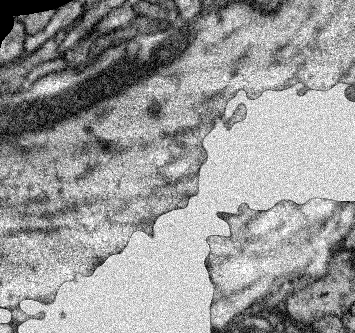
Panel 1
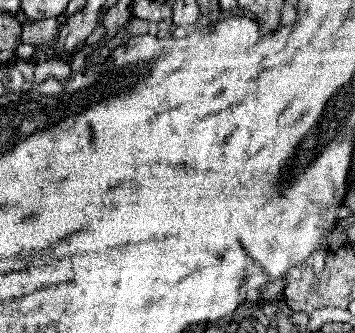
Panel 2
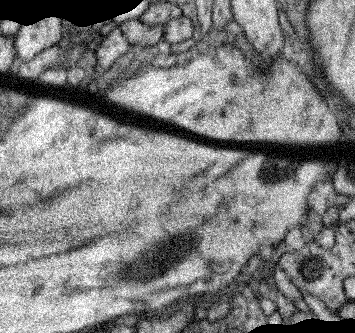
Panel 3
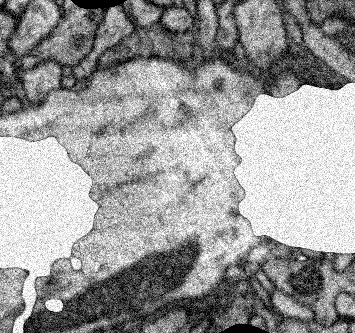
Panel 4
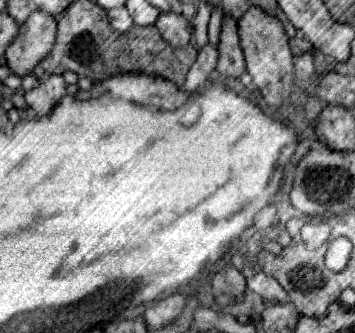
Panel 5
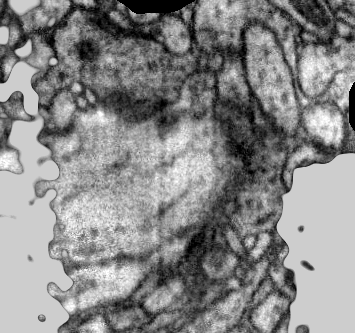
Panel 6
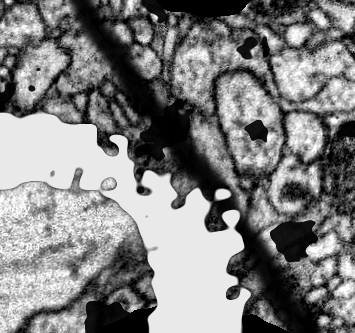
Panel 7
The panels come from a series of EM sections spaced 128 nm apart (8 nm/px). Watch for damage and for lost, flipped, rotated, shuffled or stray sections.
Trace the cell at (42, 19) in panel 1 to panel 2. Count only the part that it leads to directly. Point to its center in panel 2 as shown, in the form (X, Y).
(35, 33)

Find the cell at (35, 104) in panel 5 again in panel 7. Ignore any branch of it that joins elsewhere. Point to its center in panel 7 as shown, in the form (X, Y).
(99, 117)

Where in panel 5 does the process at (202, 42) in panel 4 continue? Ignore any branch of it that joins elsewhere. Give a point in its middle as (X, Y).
(198, 78)

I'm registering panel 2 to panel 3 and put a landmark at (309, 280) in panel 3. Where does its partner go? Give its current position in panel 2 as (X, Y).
(306, 299)

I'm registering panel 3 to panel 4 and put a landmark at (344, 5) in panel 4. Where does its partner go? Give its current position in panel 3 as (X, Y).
(342, 20)

